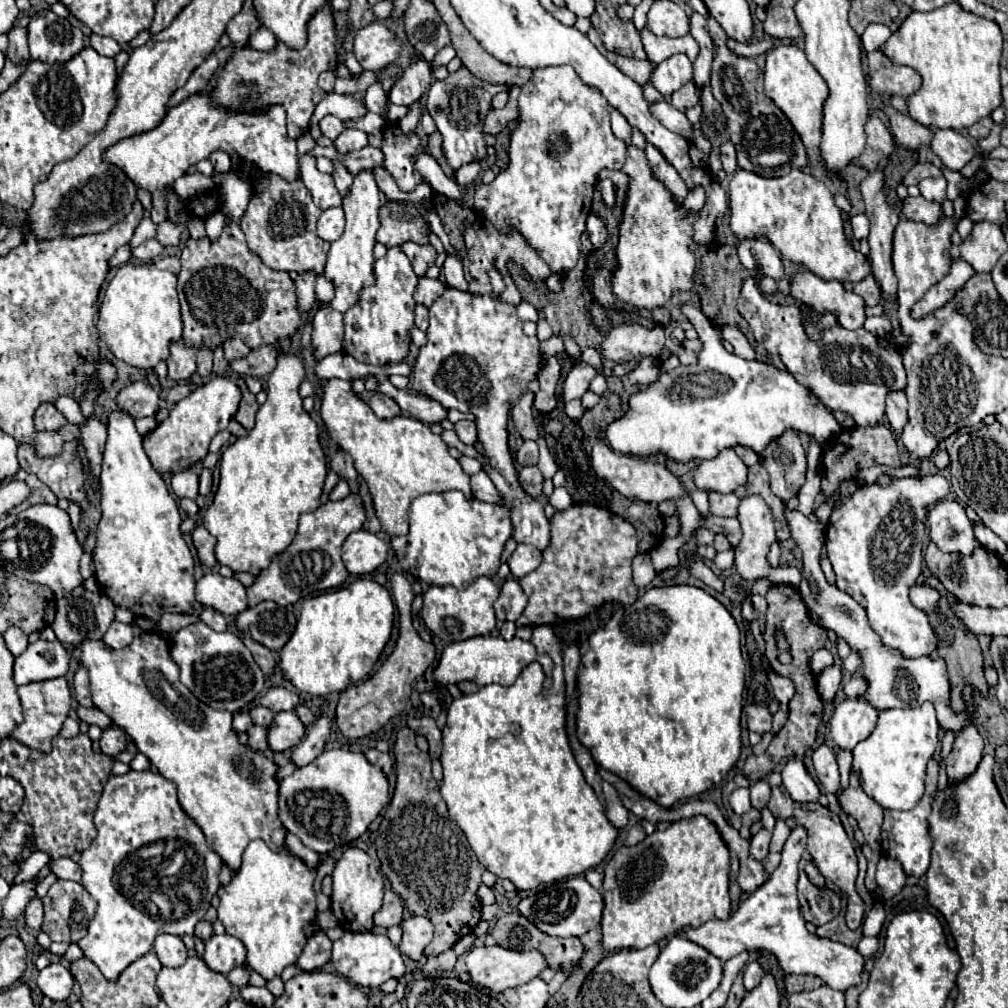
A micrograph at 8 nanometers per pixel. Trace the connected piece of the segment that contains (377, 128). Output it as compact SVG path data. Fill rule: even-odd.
M368 112L363 119L359 121L345 121L347 128L357 128L372 135L381 135L385 126L385 121L377 114Z

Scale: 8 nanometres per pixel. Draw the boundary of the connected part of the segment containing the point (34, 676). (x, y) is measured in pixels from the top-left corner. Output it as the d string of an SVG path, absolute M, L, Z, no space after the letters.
M37 639L19 657L15 657L13 677L17 685L27 685L33 681L45 681L55 677L65 677L69 671L69 653L59 639L45 641Z

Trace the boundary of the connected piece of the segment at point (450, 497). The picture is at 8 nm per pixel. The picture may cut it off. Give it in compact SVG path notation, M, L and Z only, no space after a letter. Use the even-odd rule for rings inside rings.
M447 491L417 497L409 511L409 533L393 537L391 545L401 567L423 583L465 589L475 577L493 577L499 571L499 557L509 537L511 523L505 507L465 499L461 491Z

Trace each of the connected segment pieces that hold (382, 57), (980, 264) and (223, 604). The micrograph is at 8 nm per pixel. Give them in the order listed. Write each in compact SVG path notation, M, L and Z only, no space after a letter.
M373 21L355 35L353 53L363 69L381 71L397 63L401 55L401 39L381 21Z
M979 221L973 225L973 233L965 237L959 245L951 245L949 255L953 261L967 261L977 273L991 271L997 259L1007 251L1003 231L995 223Z
M207 573L197 581L197 601L223 615L239 615L249 607L247 591L235 577L225 579L219 573Z

